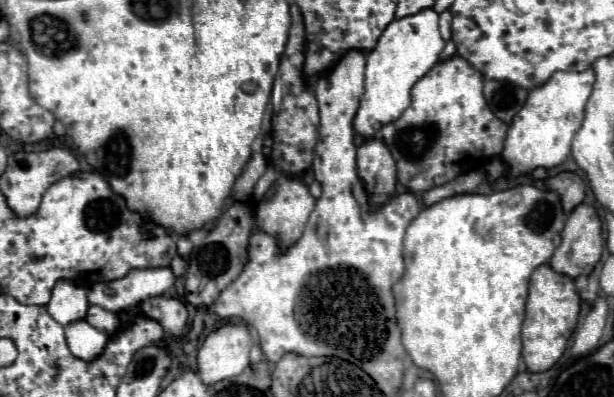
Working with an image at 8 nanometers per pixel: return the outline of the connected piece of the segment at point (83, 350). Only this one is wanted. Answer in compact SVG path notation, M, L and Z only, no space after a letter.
M82 319L82 321L74 321L74 323L66 325L66 339L68 339L70 351L76 357L92 361L104 351L108 335L104 331L94 329L92 325L88 325Z

